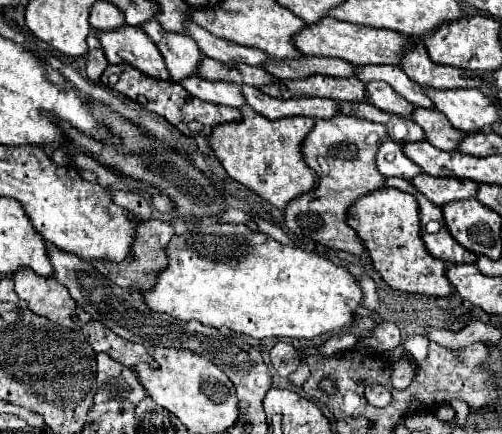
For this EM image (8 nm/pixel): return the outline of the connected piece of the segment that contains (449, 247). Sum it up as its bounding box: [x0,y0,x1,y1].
[422,224,476,264]

